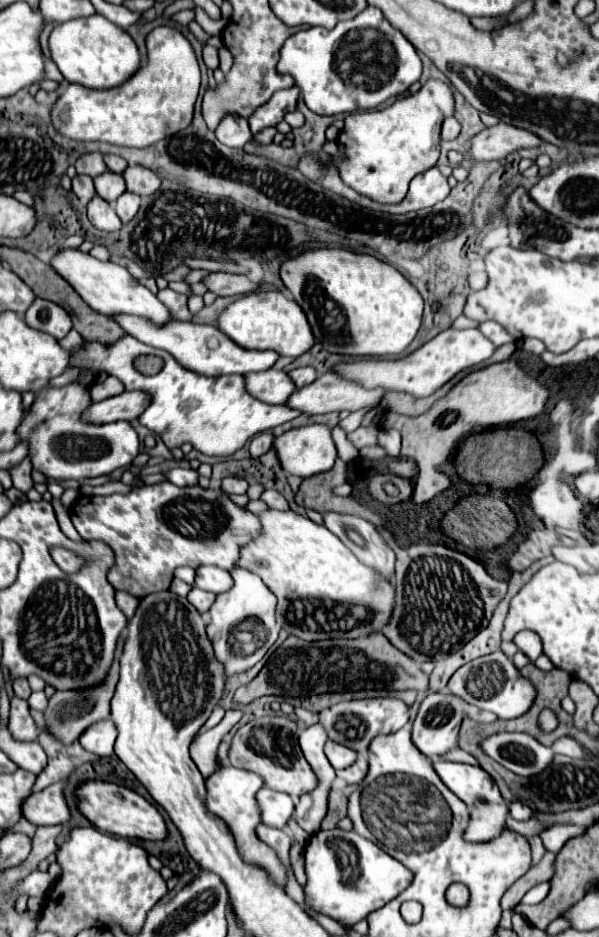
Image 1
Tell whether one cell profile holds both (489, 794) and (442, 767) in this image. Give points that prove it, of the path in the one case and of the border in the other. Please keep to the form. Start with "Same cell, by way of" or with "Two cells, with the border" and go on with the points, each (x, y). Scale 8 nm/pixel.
Same cell, by way of (483, 792)

